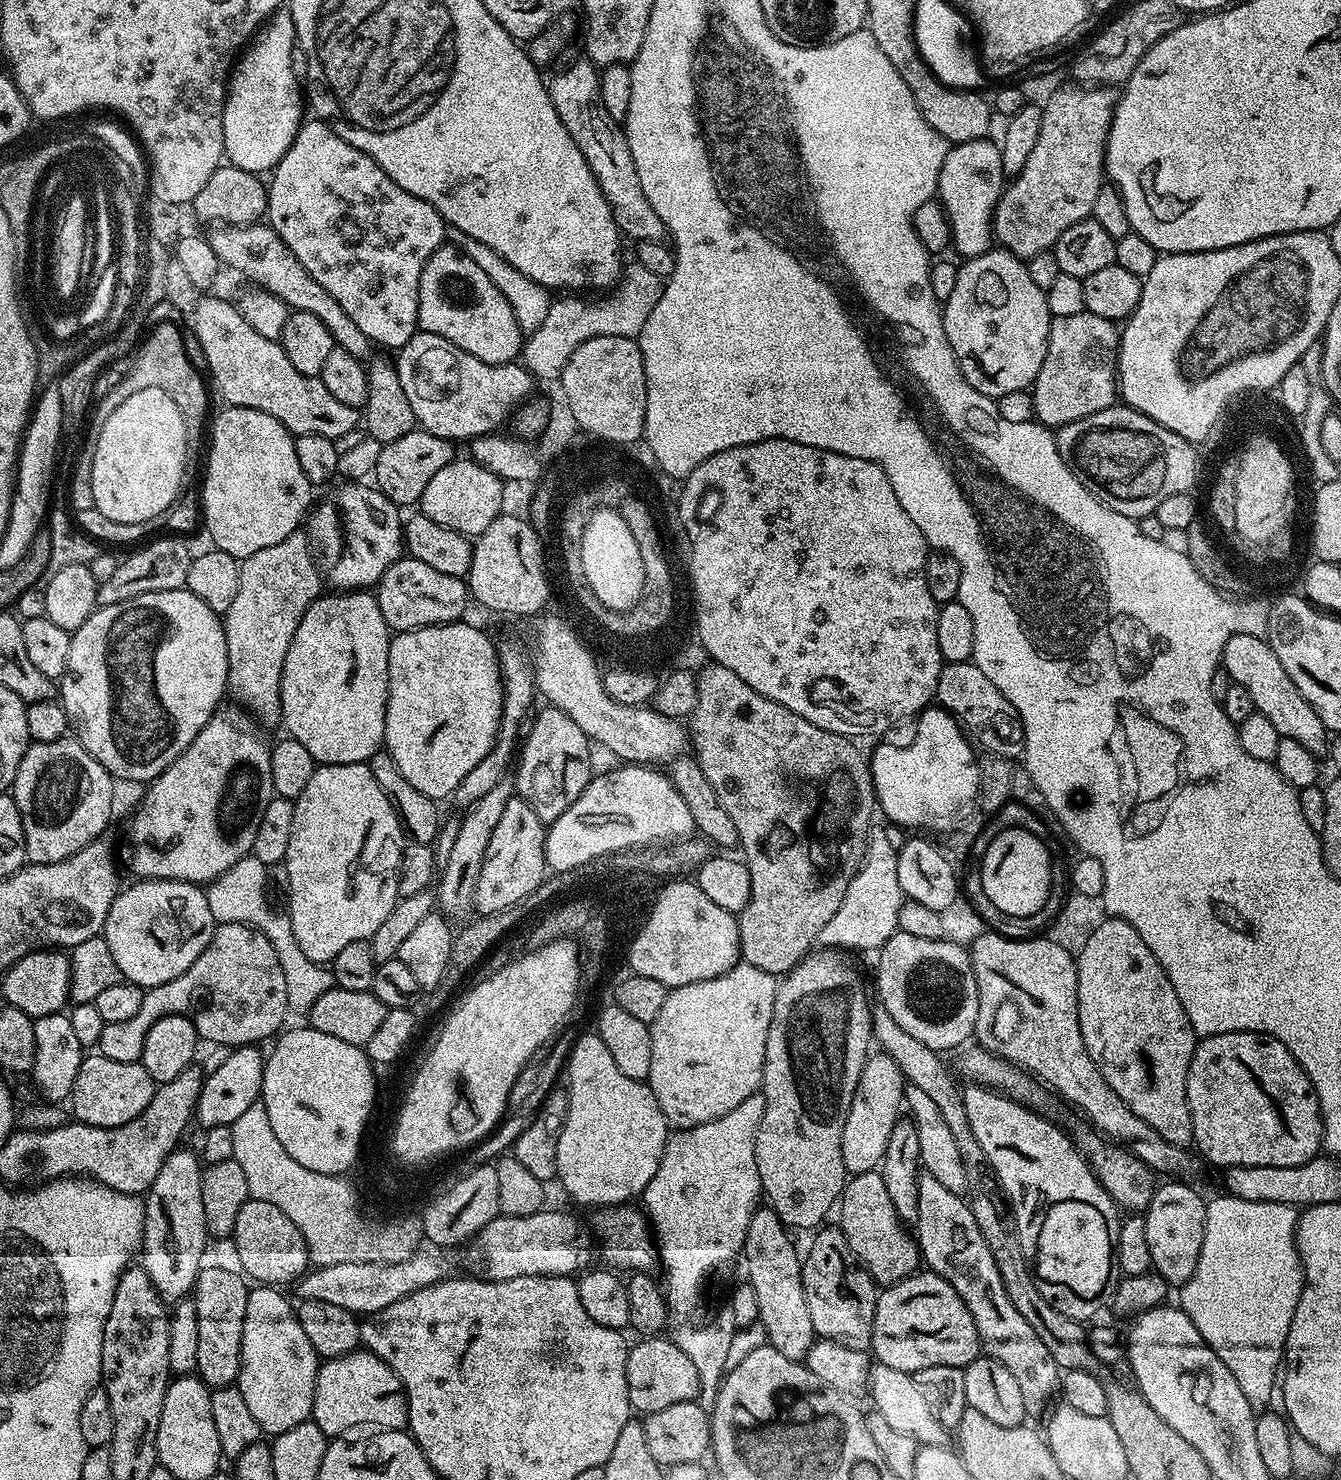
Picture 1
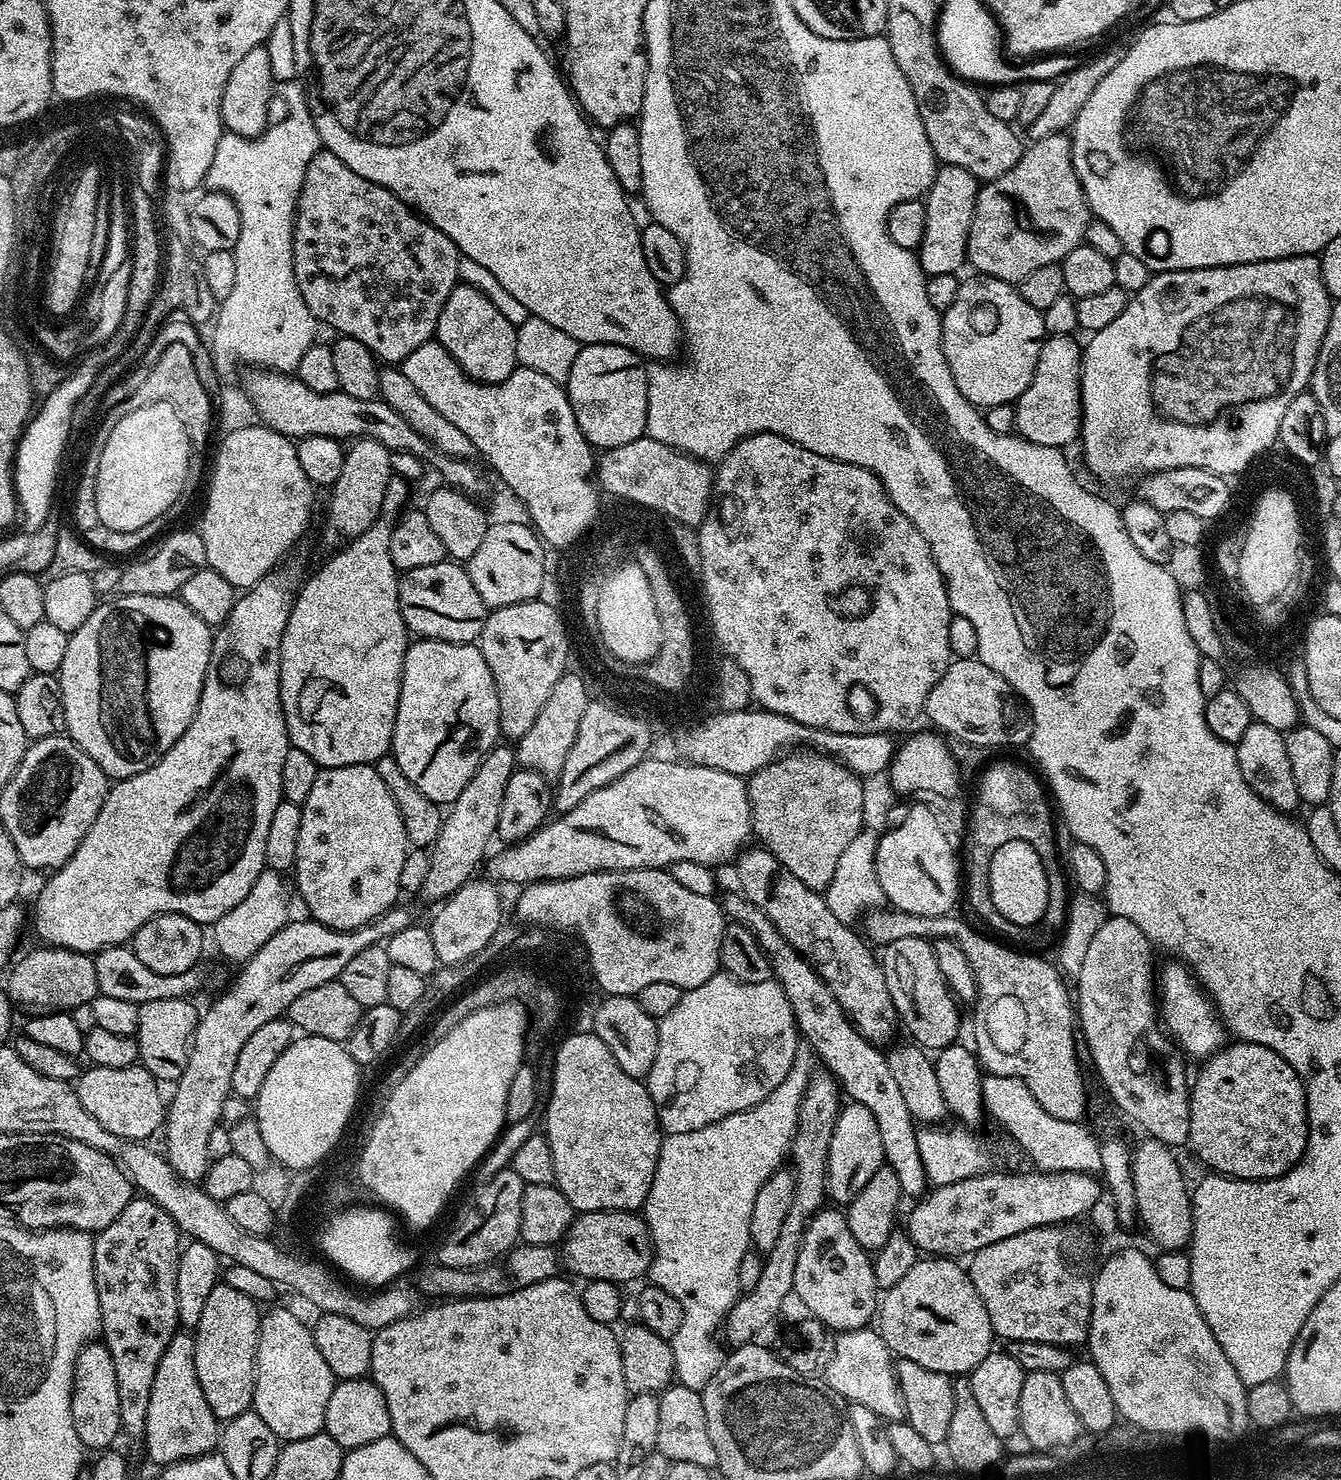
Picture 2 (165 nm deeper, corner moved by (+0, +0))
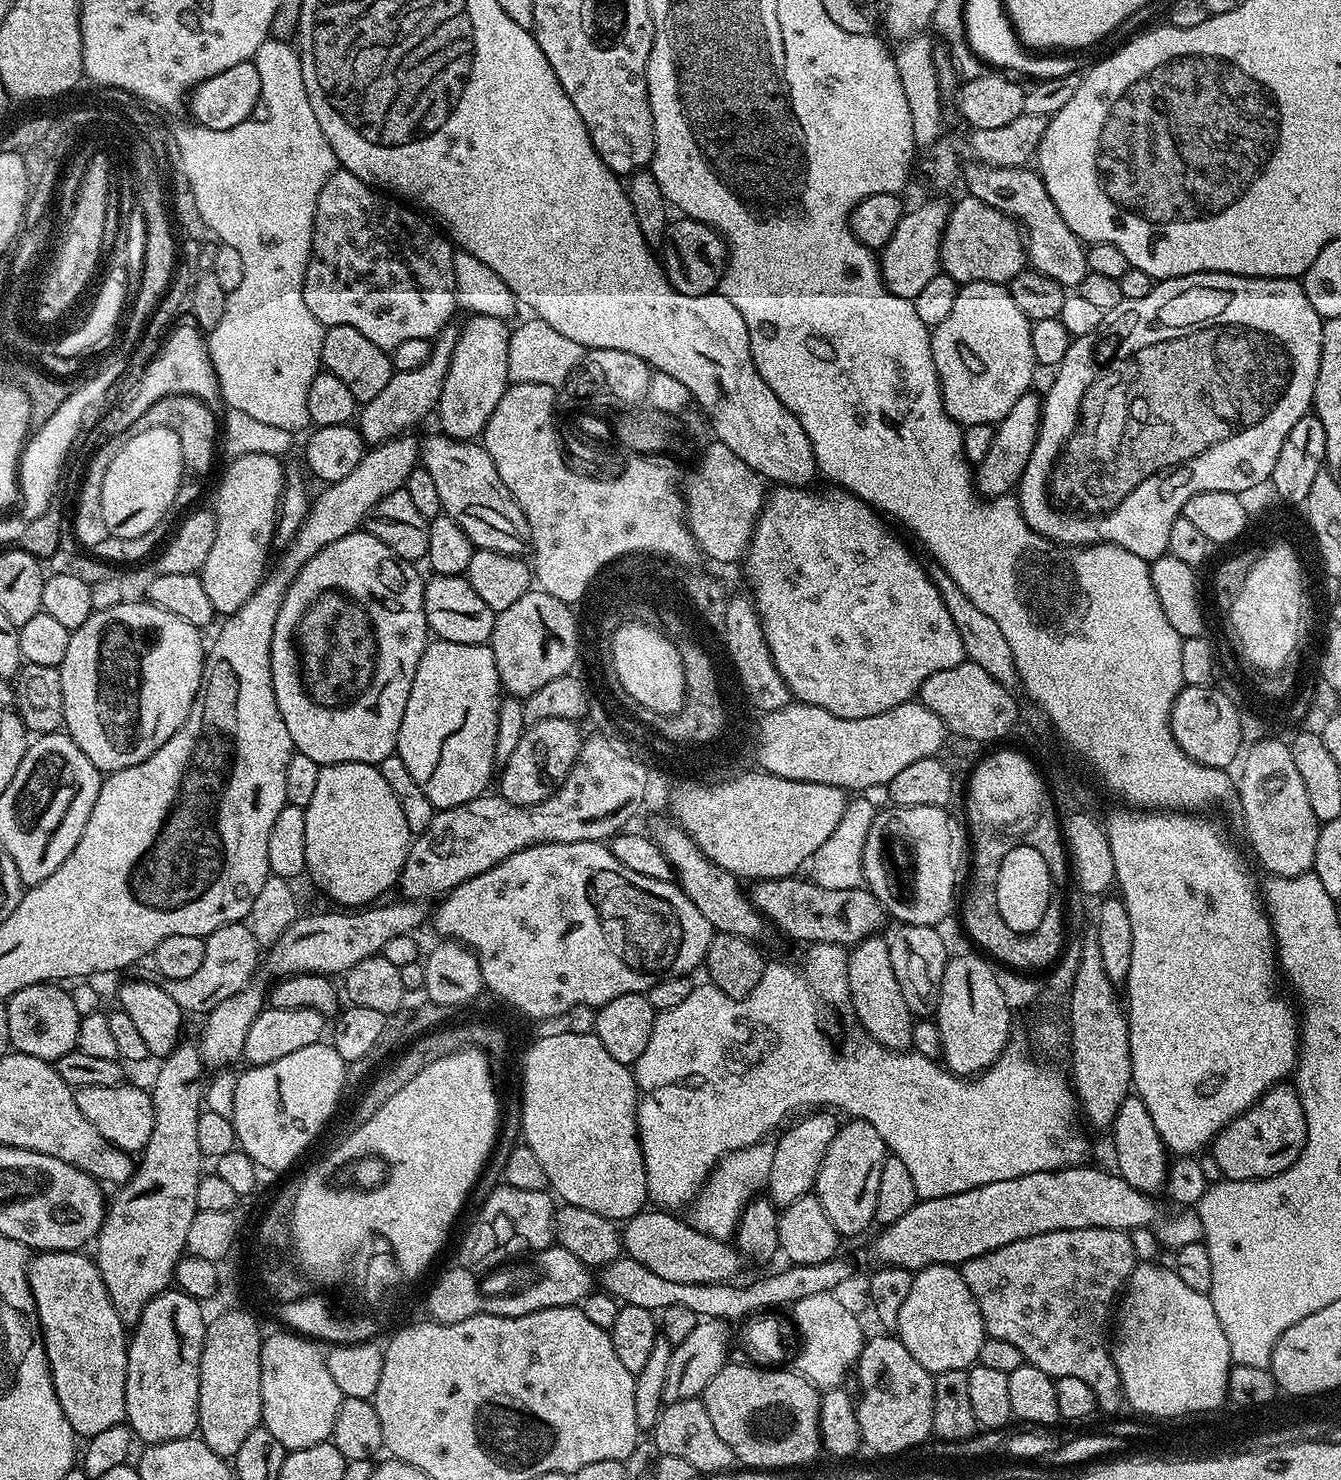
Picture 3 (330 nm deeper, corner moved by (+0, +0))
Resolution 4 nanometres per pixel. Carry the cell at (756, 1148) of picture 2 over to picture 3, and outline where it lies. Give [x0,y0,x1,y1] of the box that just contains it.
[691,1142,775,1240]

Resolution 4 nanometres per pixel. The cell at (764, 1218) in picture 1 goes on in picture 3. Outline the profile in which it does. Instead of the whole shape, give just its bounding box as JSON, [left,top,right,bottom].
[766,1110,838,1206]

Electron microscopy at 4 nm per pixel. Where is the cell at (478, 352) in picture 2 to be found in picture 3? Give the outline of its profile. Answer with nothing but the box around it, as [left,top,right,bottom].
[438,314,512,442]

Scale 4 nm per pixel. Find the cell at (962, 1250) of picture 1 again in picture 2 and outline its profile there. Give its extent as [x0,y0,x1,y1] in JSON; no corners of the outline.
[722,894,929,1198]

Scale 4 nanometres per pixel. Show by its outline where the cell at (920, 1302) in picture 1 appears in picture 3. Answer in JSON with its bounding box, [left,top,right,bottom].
[894,1264,986,1374]

